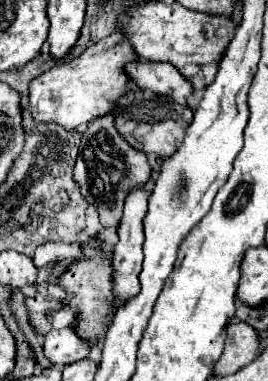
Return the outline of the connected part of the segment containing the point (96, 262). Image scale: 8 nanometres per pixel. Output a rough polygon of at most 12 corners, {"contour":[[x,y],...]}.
{"contour":[[95,238],[61,286],[73,294],[77,332],[91,346],[115,314],[111,260]]}

